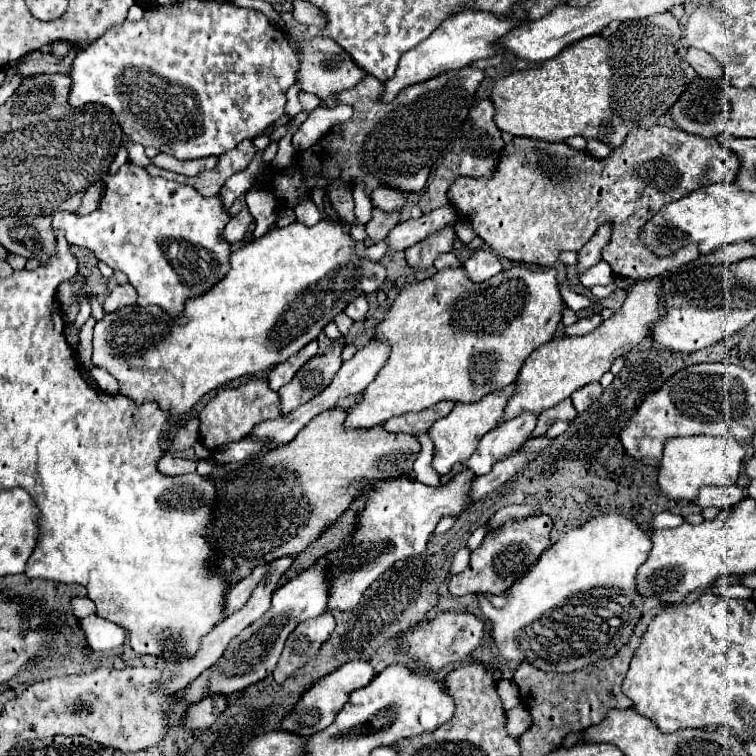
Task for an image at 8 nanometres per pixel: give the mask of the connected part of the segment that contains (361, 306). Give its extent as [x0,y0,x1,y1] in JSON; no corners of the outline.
[345,298,369,322]

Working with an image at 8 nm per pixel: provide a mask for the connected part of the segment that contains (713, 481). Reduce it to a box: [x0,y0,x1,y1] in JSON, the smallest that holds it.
[659,436,745,500]

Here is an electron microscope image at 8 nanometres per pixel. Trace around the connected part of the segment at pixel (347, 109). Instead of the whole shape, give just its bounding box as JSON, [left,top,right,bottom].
[293,104,354,154]

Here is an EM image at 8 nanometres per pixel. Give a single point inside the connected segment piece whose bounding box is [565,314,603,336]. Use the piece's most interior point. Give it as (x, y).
(585, 325)

